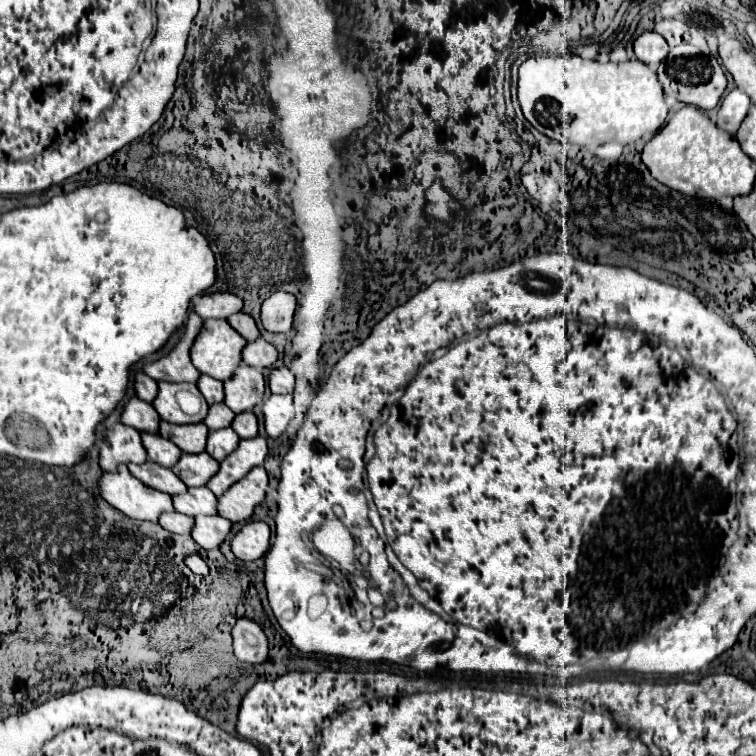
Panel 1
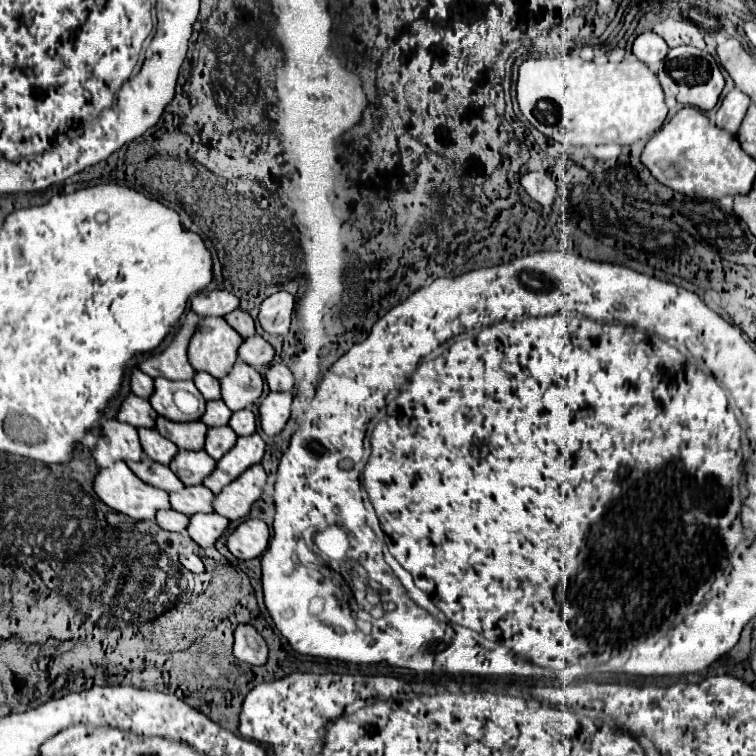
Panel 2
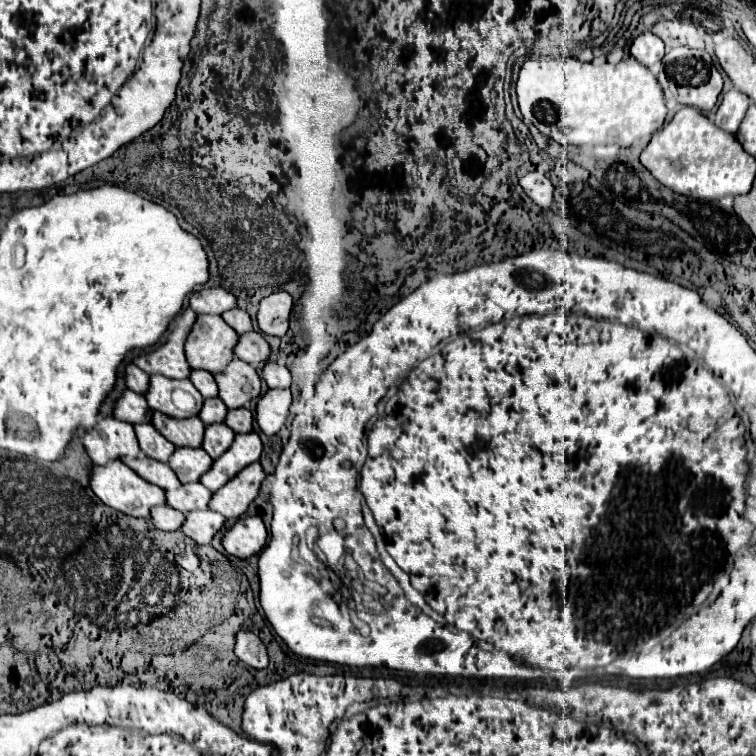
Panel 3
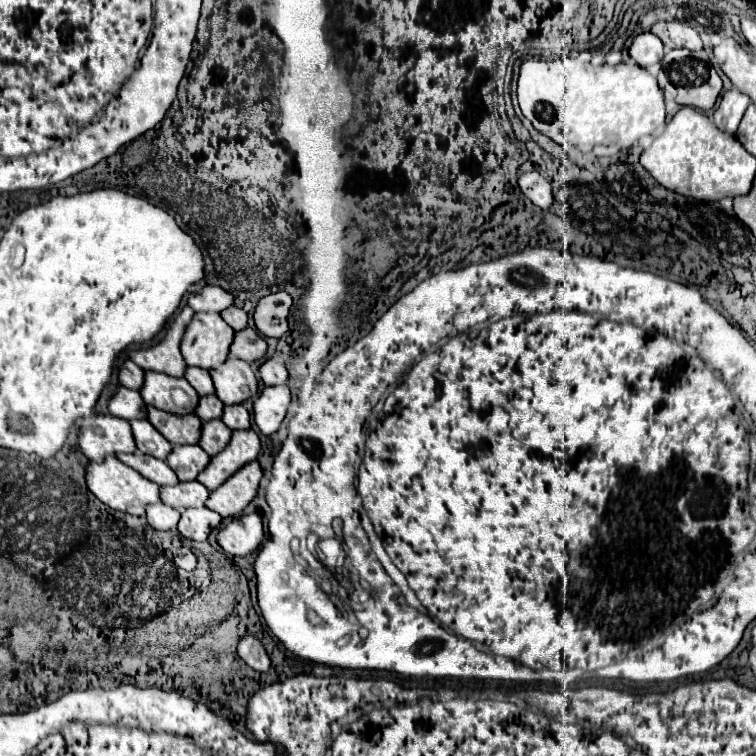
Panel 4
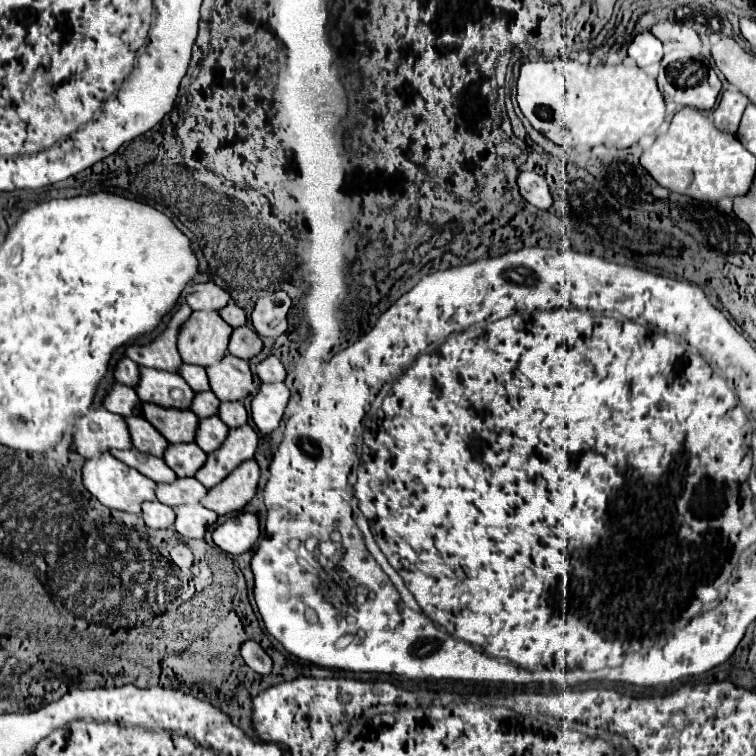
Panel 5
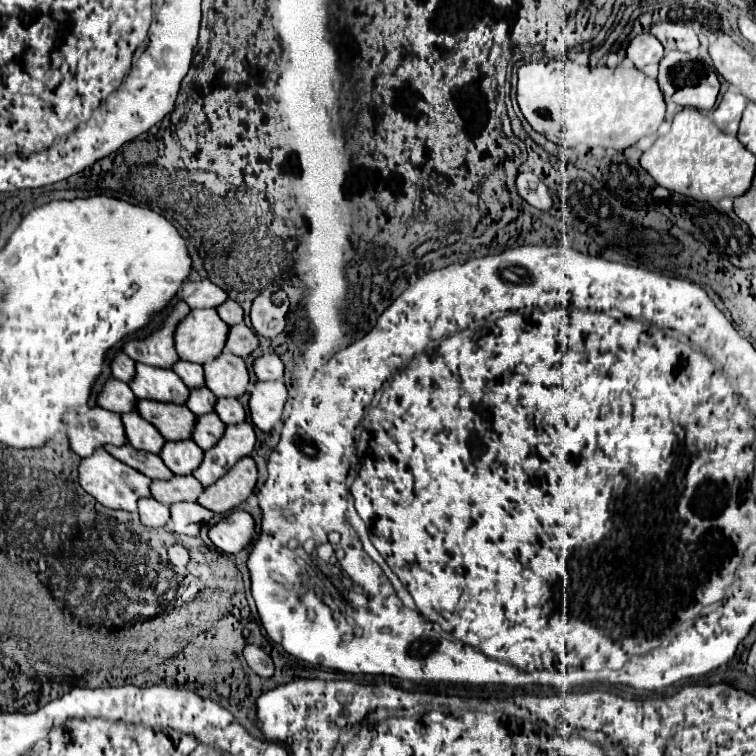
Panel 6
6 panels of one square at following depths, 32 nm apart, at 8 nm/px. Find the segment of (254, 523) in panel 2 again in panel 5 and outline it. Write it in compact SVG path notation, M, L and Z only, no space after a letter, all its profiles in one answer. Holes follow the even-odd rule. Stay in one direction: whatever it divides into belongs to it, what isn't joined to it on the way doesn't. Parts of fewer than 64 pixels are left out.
M238 512L212 530L212 540L228 554L248 552L260 540L258 518L248 512Z

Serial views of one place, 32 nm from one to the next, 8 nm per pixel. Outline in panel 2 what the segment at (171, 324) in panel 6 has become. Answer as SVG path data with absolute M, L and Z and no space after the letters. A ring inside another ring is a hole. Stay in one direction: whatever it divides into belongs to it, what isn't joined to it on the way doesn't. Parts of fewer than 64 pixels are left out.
M188 310L184 314L184 318L180 320L178 330L172 336L172 342L162 352L142 358L138 362L138 368L142 372L146 372L148 376L152 376L152 378L162 376L162 378L168 378L168 380L192 380L196 370L188 362L186 346L188 346L190 336L196 330L198 320L200 318L196 316L196 312Z

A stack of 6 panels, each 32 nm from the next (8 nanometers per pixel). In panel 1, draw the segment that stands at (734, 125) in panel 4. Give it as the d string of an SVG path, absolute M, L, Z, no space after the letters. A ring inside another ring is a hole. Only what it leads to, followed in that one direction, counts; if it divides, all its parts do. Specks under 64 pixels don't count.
M734 88L722 100L722 106L718 110L718 128L734 134L740 128L742 120L746 118L748 106L750 106L750 98L744 92L740 92L738 88Z

